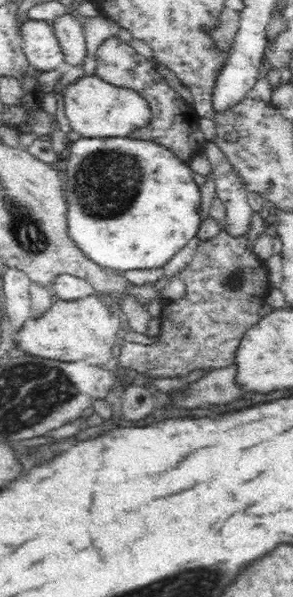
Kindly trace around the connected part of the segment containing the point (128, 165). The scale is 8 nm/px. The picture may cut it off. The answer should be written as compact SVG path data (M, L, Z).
M80 138L73 142L69 153L64 187L65 193L68 195L68 207L70 207L67 215L68 232L80 251L83 251L86 257L98 263L100 267L120 272L130 269L163 268L180 249L184 249L188 245L190 239L194 239L194 236L198 234L200 225L202 225L200 221L201 187L196 184L189 165L178 159L177 155L172 154L168 148L148 140Z

